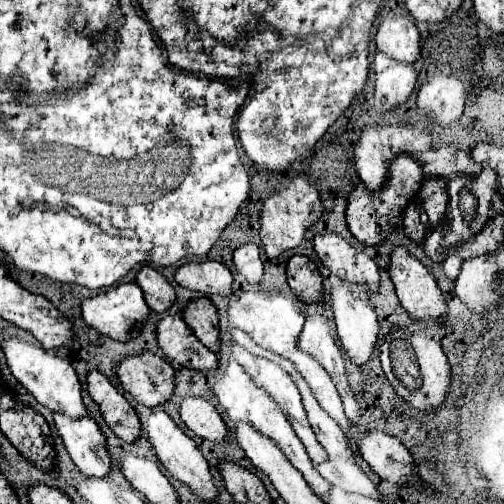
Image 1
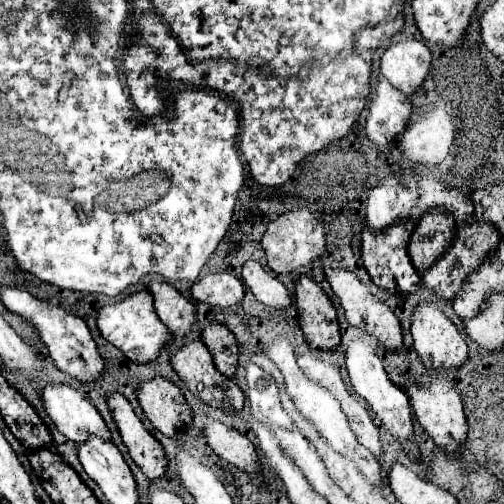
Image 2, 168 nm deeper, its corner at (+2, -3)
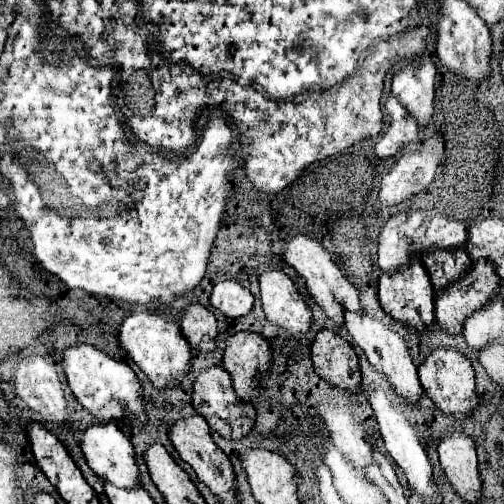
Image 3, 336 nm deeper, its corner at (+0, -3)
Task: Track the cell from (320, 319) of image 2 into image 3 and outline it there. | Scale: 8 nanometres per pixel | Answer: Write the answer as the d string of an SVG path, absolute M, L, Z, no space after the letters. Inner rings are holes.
M321 328L311 344L311 360L315 372L329 384L357 390L361 382L357 354L351 344L329 328Z

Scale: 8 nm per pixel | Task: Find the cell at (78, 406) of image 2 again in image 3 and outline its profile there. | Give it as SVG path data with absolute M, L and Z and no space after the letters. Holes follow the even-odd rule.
M95 420L85 430L81 430L79 446L81 446L81 452L83 452L89 468L97 476L111 480L111 484L115 484L117 488L131 488L135 482L139 482L139 478L137 478L139 470L137 470L137 464L135 464L135 458L133 458L133 444L119 430L117 424L113 424L113 422L103 424L103 422Z

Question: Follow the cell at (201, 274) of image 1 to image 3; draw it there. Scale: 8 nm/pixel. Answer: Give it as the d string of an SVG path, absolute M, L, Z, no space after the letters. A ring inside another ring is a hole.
M221 280L213 286L209 302L213 308L223 312L229 318L245 316L253 308L251 292L241 286L237 280Z

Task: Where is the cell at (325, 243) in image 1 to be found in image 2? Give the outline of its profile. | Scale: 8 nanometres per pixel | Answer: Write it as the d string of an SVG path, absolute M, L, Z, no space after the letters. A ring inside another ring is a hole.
M325 268L325 276L327 276L327 280L331 284L331 290L335 292L341 308L345 310L345 318L351 326L365 330L367 334L371 334L377 340L377 344L381 344L383 348L387 348L391 352L399 352L403 348L403 334L401 334L399 320L381 300L377 300L369 292L367 286L361 284L361 280L353 272L343 270L343 268Z

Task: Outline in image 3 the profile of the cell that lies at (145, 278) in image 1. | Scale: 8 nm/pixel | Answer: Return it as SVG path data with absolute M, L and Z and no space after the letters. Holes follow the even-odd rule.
M189 304L181 312L181 334L195 350L213 350L217 336L217 320L211 310L201 304Z

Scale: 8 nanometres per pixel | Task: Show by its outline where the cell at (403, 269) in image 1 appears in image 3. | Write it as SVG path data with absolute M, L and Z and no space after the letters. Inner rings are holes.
M439 346L431 350L429 356L423 360L423 364L419 366L419 380L423 390L433 398L437 408L441 408L445 414L465 418L477 406L475 372L473 372L471 360L457 348Z

